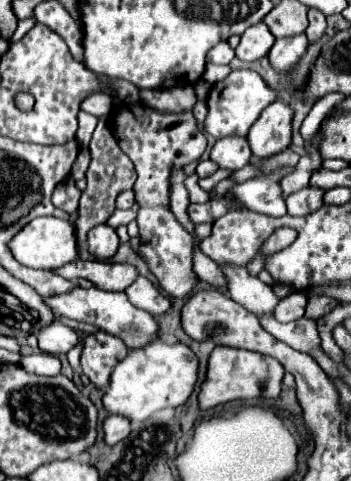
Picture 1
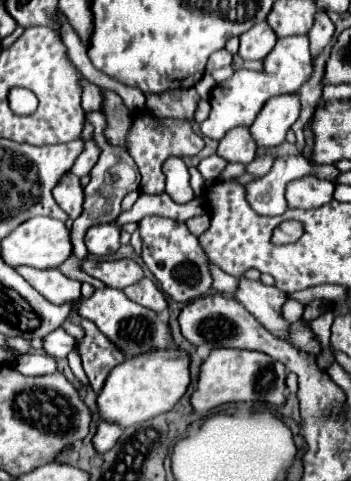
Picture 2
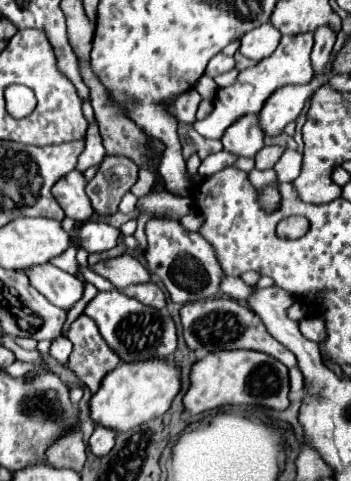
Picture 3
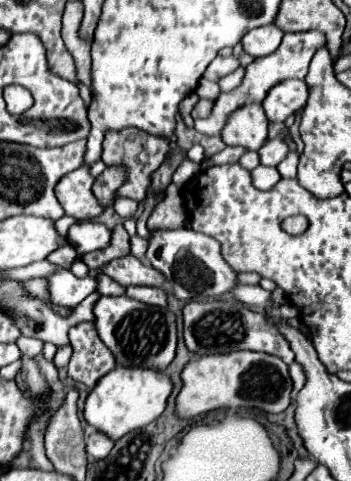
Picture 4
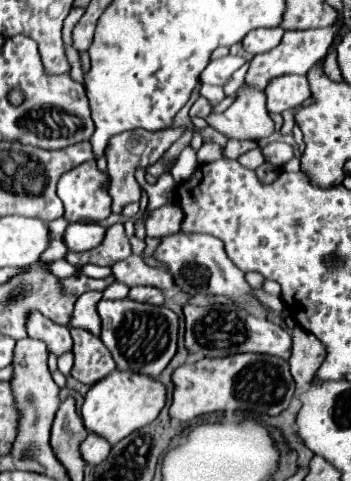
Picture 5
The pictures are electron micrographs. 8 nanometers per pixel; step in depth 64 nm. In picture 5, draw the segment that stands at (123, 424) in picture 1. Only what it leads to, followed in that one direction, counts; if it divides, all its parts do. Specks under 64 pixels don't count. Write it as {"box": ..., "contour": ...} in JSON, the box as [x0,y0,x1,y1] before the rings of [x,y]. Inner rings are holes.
{"box":[80,434,112,464],"contour":[[[88,434],[88,438],[80,446],[82,458],[88,464],[100,464],[100,462],[104,462],[106,456],[110,454],[110,450],[112,450],[112,444],[108,444],[108,440],[102,438],[102,436],[98,436],[98,434]]]}

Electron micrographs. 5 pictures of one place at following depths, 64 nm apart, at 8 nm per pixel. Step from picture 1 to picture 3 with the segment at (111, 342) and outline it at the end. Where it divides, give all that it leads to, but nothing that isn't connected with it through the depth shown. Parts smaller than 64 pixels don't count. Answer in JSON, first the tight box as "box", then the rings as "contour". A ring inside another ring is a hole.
{"box":[68,318,120,394],"contour":[[[78,318],[68,332],[68,338],[74,344],[70,368],[90,392],[96,394],[102,378],[120,364],[120,356],[106,344],[96,324],[88,318]]]}

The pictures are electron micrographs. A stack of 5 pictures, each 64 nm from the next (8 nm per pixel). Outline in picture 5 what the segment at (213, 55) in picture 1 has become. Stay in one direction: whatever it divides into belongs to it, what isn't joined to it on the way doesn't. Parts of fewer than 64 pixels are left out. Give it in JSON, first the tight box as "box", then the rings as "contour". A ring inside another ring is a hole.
{"box":[200,56,246,86],"contour":[[[226,56],[226,58],[220,58],[220,60],[212,60],[206,70],[202,72],[200,80],[202,82],[208,82],[208,84],[218,84],[218,86],[224,86],[226,80],[244,64],[246,60],[240,58],[240,56]]]}

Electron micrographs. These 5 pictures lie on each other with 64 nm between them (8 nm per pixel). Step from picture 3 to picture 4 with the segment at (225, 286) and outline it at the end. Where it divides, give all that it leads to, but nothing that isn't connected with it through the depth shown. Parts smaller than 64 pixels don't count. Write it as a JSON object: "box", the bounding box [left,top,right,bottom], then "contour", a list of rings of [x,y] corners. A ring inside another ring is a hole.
{"box":[232,284,270,306],"contour":[[[236,284],[232,288],[232,294],[236,300],[240,300],[242,304],[248,304],[248,306],[264,306],[268,304],[270,300],[270,292],[266,292],[264,288],[260,286],[246,286],[246,284]]]}

